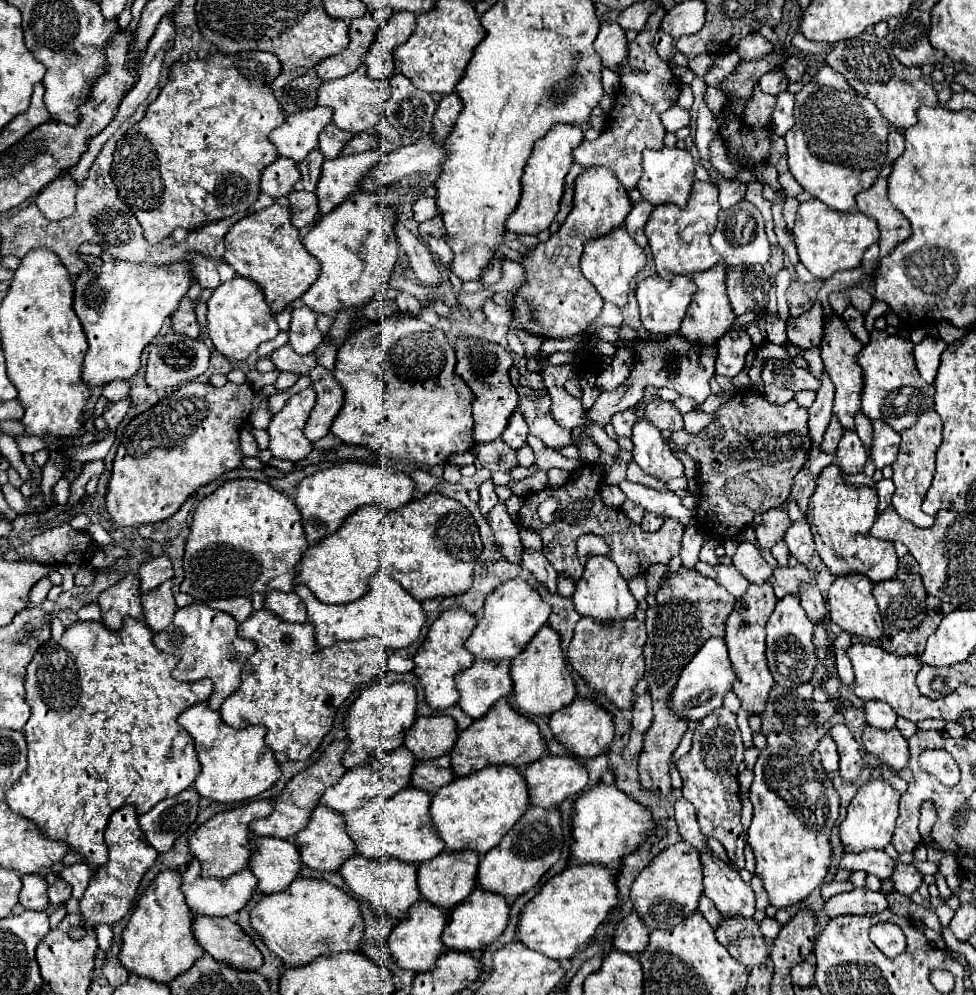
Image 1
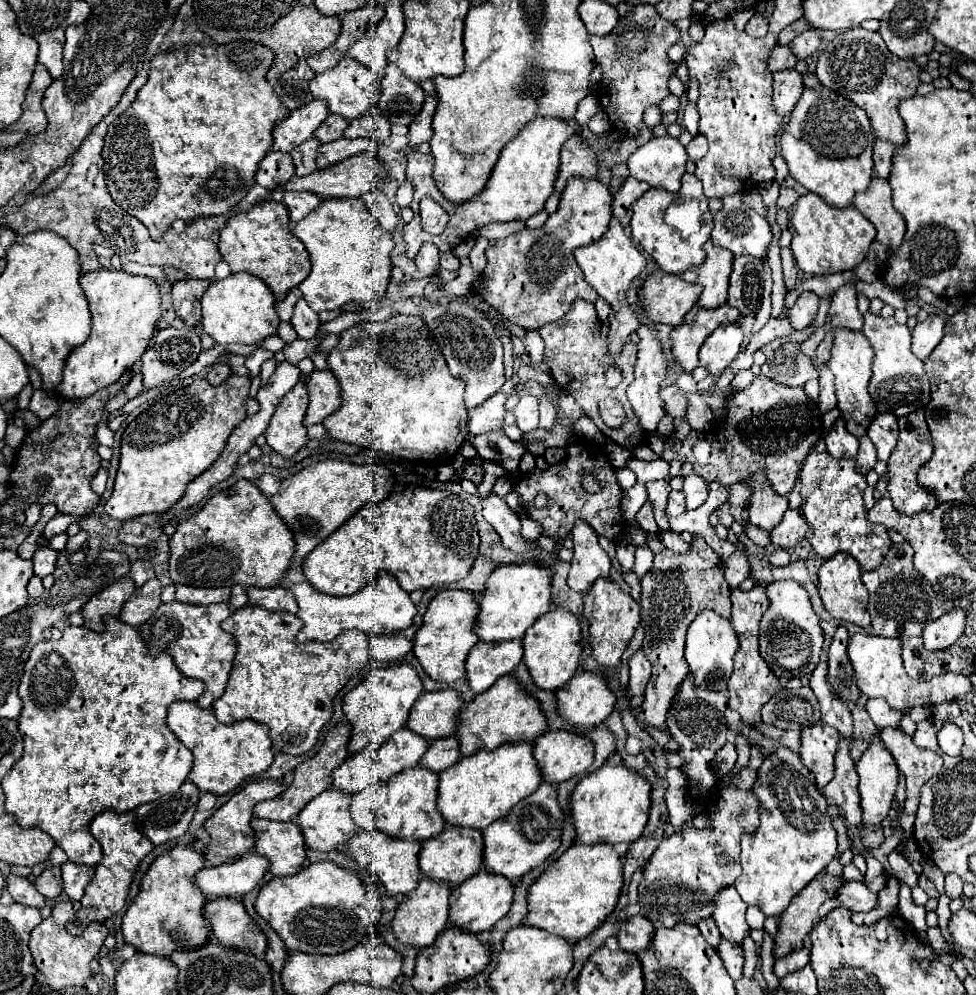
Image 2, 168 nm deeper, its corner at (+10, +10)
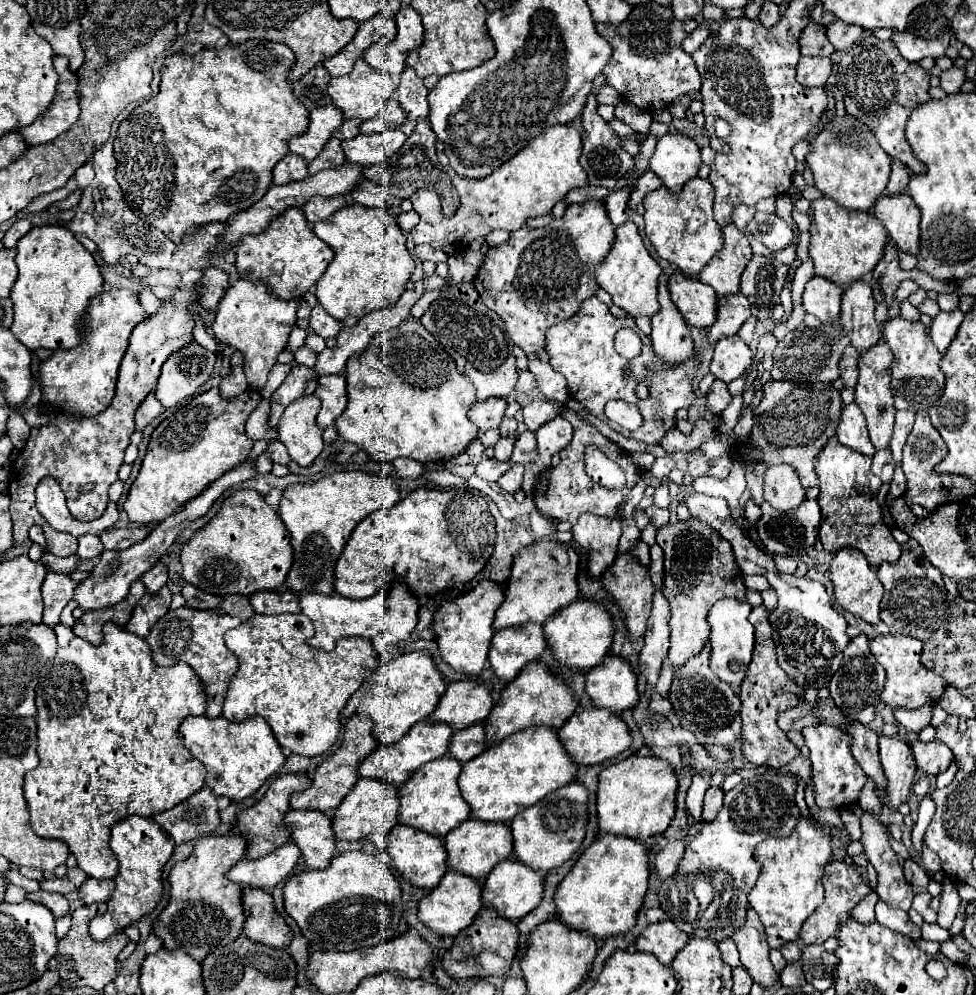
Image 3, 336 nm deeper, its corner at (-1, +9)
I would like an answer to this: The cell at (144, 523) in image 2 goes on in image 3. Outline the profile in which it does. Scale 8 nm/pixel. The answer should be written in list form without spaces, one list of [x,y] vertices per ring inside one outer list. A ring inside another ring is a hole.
[[[131,526],[131,528],[113,528],[113,530],[105,530],[103,534],[103,544],[109,550],[125,550],[127,544],[135,544],[141,542],[149,536],[153,528],[151,526]]]

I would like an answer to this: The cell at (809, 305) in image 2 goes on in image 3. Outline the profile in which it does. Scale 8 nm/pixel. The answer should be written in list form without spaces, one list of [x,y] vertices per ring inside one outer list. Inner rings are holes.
[[[811,278],[803,292],[803,308],[821,322],[831,322],[841,312],[841,294],[843,290],[827,278]]]

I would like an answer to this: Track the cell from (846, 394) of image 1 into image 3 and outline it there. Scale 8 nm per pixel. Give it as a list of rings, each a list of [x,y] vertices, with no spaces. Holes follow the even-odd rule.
[[[881,340],[879,344],[871,346],[859,356],[857,370],[859,378],[855,384],[855,404],[863,410],[865,420],[867,420],[867,430],[873,446],[879,450],[881,446],[889,444],[889,438],[893,434],[893,418],[895,418],[895,406],[893,406],[893,396],[891,396],[891,386],[889,386],[889,364],[893,362],[893,354],[889,354],[889,346]]]

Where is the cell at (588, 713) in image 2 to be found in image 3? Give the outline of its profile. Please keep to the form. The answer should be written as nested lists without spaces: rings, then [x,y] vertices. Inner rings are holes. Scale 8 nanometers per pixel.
[[[605,656],[597,666],[585,672],[585,692],[595,708],[607,708],[621,714],[637,704],[637,680],[625,658]]]

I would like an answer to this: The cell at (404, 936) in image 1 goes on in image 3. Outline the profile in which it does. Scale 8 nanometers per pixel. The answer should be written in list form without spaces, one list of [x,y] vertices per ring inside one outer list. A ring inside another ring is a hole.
[[[447,872],[441,878],[441,882],[419,900],[417,916],[427,928],[437,932],[441,938],[451,938],[465,930],[465,926],[473,922],[479,910],[481,910],[481,882],[473,882],[473,878],[469,880],[463,874]]]

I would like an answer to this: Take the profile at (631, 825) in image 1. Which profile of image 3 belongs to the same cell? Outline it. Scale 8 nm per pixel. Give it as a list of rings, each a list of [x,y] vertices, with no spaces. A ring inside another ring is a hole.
[[[629,756],[607,766],[599,774],[597,818],[605,834],[619,834],[633,840],[647,840],[663,834],[675,814],[677,778],[671,766],[653,756]]]

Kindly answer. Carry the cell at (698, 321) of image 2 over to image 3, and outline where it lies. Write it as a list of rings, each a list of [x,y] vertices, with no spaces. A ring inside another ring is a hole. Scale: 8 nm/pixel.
[[[741,292],[729,298],[719,298],[717,300],[717,320],[713,326],[707,328],[709,344],[715,344],[723,336],[737,334],[743,322],[749,318],[751,318],[749,302]]]

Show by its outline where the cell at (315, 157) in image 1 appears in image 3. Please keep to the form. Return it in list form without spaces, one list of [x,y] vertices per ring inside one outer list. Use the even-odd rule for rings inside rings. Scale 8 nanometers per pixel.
[[[331,138],[331,140],[323,146],[321,154],[319,154],[315,160],[309,162],[309,174],[317,174],[317,172],[321,172],[321,170],[325,170],[325,168],[337,168],[337,166],[345,164],[347,160],[345,160],[343,150],[341,150],[339,144],[341,144],[341,142],[339,142],[337,138]]]

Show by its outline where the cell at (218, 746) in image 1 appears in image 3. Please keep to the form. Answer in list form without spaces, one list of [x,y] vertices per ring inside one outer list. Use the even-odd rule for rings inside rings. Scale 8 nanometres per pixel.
[[[187,716],[179,726],[179,738],[191,754],[205,764],[205,786],[209,786],[217,796],[227,796],[235,802],[249,798],[273,772],[281,770],[285,764],[281,746],[261,716],[251,716],[239,724],[229,722],[223,716]]]

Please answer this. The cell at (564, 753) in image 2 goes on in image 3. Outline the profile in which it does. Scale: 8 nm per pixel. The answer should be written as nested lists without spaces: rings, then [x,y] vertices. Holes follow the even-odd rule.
[[[593,708],[575,712],[569,718],[569,722],[565,722],[561,730],[557,730],[557,736],[565,752],[577,766],[597,766],[609,758],[619,756],[631,744],[629,728],[617,714],[609,714],[609,710],[593,710]]]

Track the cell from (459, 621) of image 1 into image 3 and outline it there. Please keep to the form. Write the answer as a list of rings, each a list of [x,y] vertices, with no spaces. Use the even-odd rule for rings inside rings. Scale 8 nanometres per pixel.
[[[481,580],[477,586],[473,586],[469,592],[459,594],[455,598],[445,600],[439,610],[433,614],[433,632],[435,642],[439,646],[441,658],[457,672],[475,676],[487,666],[487,652],[489,652],[489,638],[493,632],[493,614],[497,606],[501,604],[503,588],[495,582]]]

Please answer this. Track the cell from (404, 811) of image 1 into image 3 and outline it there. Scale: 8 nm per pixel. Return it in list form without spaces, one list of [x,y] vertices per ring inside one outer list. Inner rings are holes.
[[[449,756],[423,764],[405,784],[399,786],[399,814],[397,814],[399,824],[443,838],[461,822],[465,822],[469,818],[471,808],[459,792],[457,786],[459,772],[461,772],[461,762],[453,762],[453,758]]]

